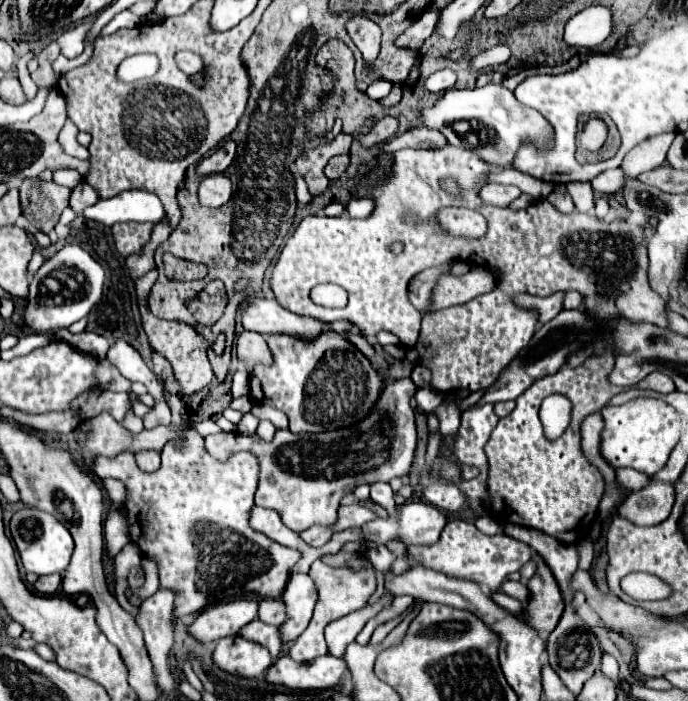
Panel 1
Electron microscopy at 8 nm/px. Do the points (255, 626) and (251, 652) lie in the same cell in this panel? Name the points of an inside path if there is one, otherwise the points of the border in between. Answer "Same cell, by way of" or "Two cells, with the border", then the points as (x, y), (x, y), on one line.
Two cells, with the border (239, 634), (247, 641), (252, 641), (268, 649), (273, 661)

